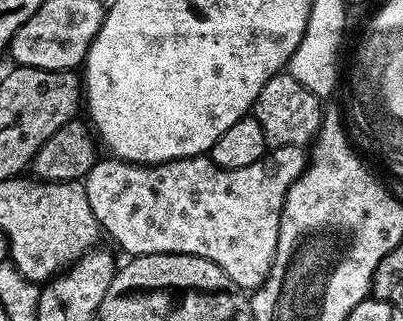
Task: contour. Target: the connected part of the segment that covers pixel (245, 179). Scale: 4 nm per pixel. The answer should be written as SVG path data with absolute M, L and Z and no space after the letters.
M299 145L275 146L271 151L265 153L262 159L258 159L258 163L250 163L250 167L238 167L237 169L220 169L208 155L167 161L161 165L135 165L129 161L119 161L111 155L105 156L105 158L105 161L104 158L97 160L96 165L90 167L83 182L86 199L90 199L90 208L94 211L94 219L98 219L101 230L107 236L109 233L132 257L177 253L178 255L198 255L202 259L210 259L210 263L222 267L222 271L226 271L226 275L230 275L230 279L234 279L234 283L238 283L238 287L245 291L259 289L260 284L270 275L270 267L274 263L274 251L278 247L278 227L280 226L282 207L286 203L286 195L293 183L300 178L302 171L308 168L308 153Z

